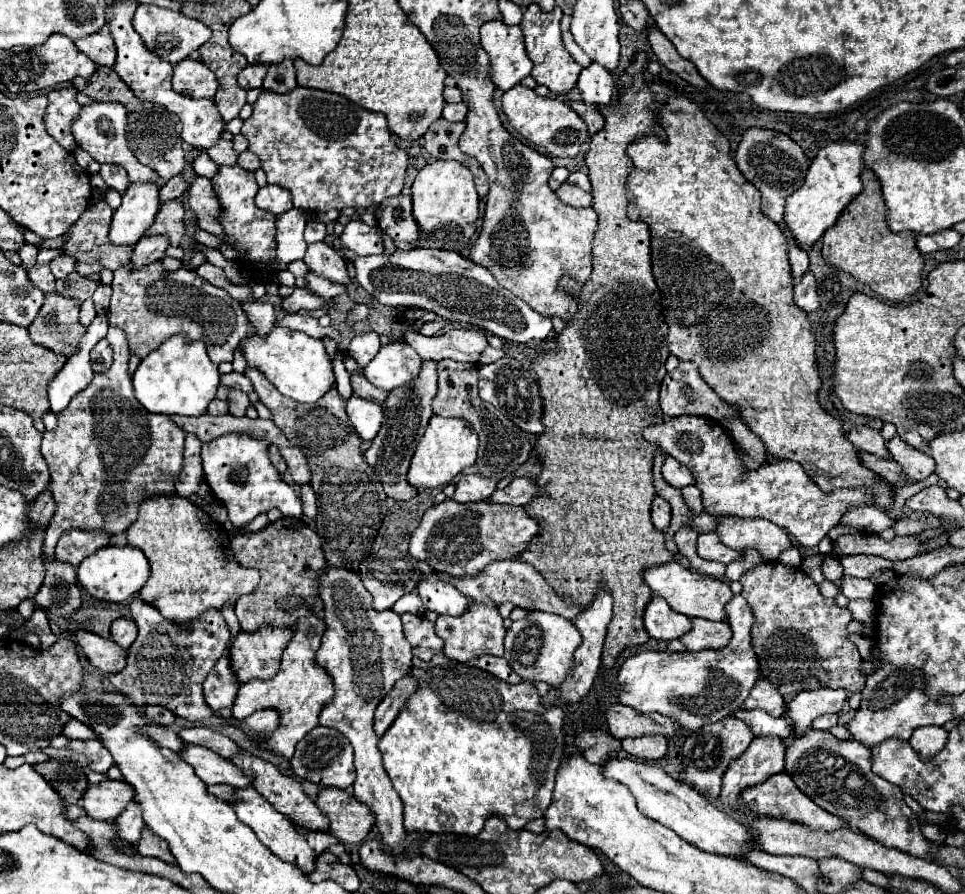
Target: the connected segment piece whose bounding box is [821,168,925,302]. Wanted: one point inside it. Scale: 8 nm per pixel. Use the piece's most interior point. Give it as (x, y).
(861, 244)

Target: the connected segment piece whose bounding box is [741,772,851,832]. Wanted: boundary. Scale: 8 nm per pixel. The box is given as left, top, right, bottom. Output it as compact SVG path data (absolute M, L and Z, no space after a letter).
M779 772L775 776L771 776L767 782L759 784L759 786L753 786L753 788L747 788L741 798L745 800L745 804L749 806L749 810L755 814L755 816L769 816L769 818L785 818L789 822L795 822L795 824L803 824L807 828L813 828L813 830L839 830L839 828L851 828L843 818L837 818L835 814L829 814L825 810L821 810L813 800L809 800L795 784L793 780L789 778L789 774L785 772Z

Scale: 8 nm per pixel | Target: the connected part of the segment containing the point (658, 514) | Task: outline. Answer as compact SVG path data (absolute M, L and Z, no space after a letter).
M655 498L653 500L653 506L651 506L651 520L653 520L653 526L657 530L665 530L669 528L669 522L671 522L671 508L669 508L669 502L665 502L663 498Z

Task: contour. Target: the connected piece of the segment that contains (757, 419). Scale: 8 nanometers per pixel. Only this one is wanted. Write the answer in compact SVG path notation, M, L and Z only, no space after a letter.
M669 98L665 110L659 112L659 124L665 128L667 132L667 144L661 142L657 136L647 136L641 138L639 142L633 142L627 148L629 158L633 160L633 174L629 174L629 210L627 216L631 220L643 220L649 224L651 228L651 260L653 260L653 274L657 278L657 286L661 292L661 308L663 308L663 316L665 322L669 326L669 334L667 334L667 346L671 350L671 354L675 354L679 360L691 360L697 364L701 378L729 404L741 408L741 418L745 420L745 424L749 426L751 432L755 432L765 448L785 460L797 460L805 472L813 478L813 482L825 490L825 492L833 492L837 488L861 488L861 486L873 486L873 490L877 490L877 502L873 502L875 508L889 512L895 504L895 488L889 486L883 478L877 478L877 474L873 474L857 456L855 446L845 438L845 430L843 424L833 418L831 414L827 414L817 398L817 392L821 390L821 378L817 372L817 364L815 364L815 334L811 330L811 322L805 314L805 310L801 310L795 302L793 302L793 276L791 276L791 266L789 266L789 258L787 258L787 238L781 232L781 228L771 222L769 218L765 218L759 210L759 202L761 202L761 194L755 190L755 186L751 182L747 182L743 178L743 174L739 172L735 160L731 158L731 150L729 150L729 142L727 138L715 128L715 124L711 124L705 114L701 112L701 108L687 100L687 98Z

